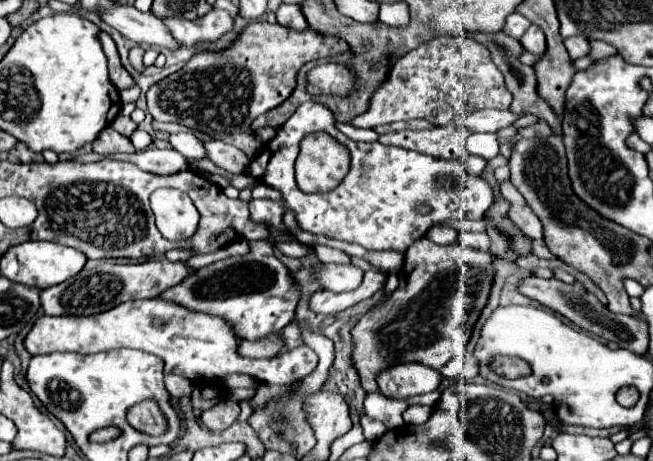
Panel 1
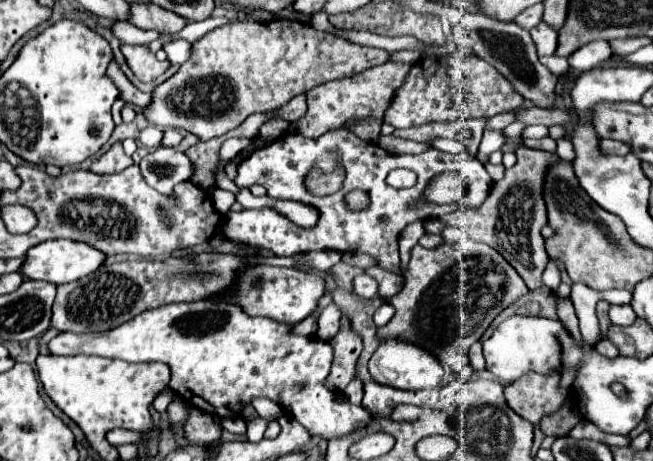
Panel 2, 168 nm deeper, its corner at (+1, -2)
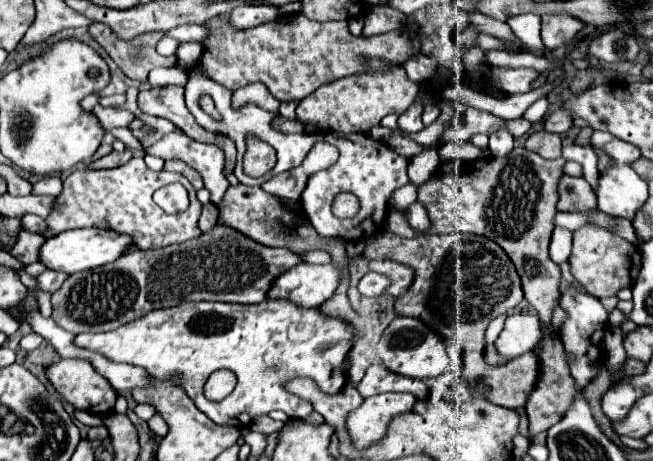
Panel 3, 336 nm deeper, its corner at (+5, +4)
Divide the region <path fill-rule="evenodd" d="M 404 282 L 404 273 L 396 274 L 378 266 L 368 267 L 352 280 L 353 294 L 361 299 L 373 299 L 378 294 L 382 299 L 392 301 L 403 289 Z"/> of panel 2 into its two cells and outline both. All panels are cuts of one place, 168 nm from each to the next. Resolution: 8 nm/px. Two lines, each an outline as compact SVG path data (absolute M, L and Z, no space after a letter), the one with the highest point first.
M378 266L368 267L365 272L376 280L377 294L386 301L392 301L399 291L403 289L405 282L404 273L396 274Z
M366 274L356 275L352 280L353 294L361 299L373 299L377 294L377 283L373 277Z

